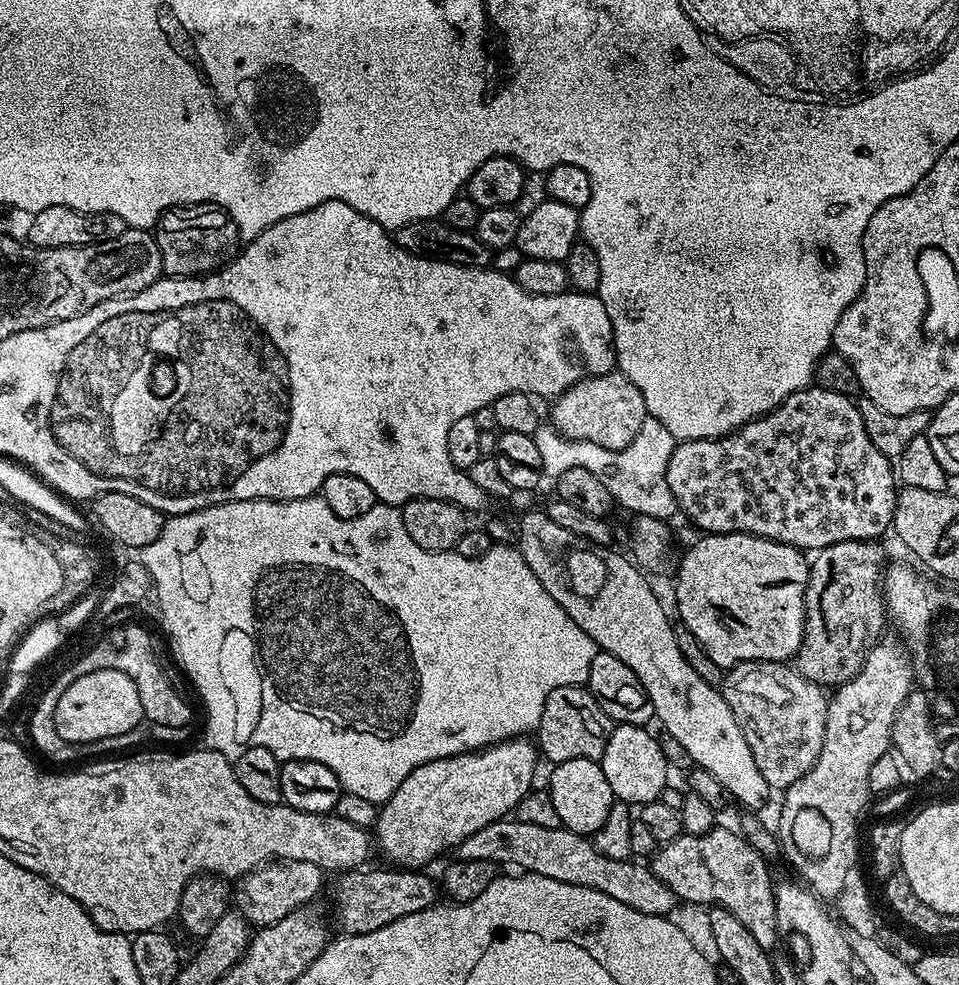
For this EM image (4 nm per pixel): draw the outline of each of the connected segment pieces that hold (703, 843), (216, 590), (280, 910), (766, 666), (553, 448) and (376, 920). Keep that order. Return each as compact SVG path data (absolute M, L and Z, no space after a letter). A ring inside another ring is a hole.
M719 826L701 836L681 834L677 840L657 847L650 860L652 873L670 886L677 901L730 910L730 914L754 934L758 946L772 950L775 949L778 925L774 879L767 866L764 857L739 831Z
M319 494L307 496L301 500L231 500L225 504L211 504L208 508L200 508L196 512L181 512L175 518L165 519L163 535L154 538L153 544L144 548L142 561L149 572L151 587L158 590L158 601L162 606L160 624L165 634L168 635L172 656L180 663L181 670L192 679L192 684L196 687L201 702L204 703L204 712L208 715L208 725L204 728L204 736L208 739L207 747L223 756L235 758L241 756L248 748L262 746L266 750L270 750L270 754L274 754L281 762L286 760L322 762L322 766L330 766L330 770L334 770L344 792L358 794L358 798L366 798L366 802L374 802L378 806L383 806L392 797L394 790L398 790L398 786L402 786L402 782L406 782L408 775L414 770L418 770L418 766L422 766L426 762L450 758L463 752L478 752L482 748L490 747L491 744L501 744L503 740L524 738L535 733L540 726L542 706L546 706L546 698L550 698L550 690L554 690L558 686L587 685L590 662L594 662L598 651L596 643L590 638L590 634L586 634L586 630L582 630L578 626L578 622L574 622L574 618L570 618L570 614L566 614L566 610L562 610L562 606L558 606L558 602L554 602L554 598L550 598L550 594L546 594L546 586L542 586L542 582L538 582L538 578L534 578L534 570L530 570L530 566L526 566L519 547L498 544L486 554L482 554L480 560L478 558L462 558L462 554L458 554L455 550L450 552L422 550L422 546L418 546L418 542L414 542L414 538L410 538L410 533L407 532L406 526L402 522L401 509L390 504L378 502L373 508L366 510L366 514L353 520L338 518L338 514L334 514L334 510L330 510L330 506L326 506L323 496Z
M285 860L269 862L239 877L234 888L234 908L245 916L249 925L261 929L267 924L286 918L286 914L303 909L320 891L325 891L326 873L323 868L314 866L314 862Z
M751 660L735 664L725 671L722 691L726 706L730 706L734 714L734 722L738 722L738 730L742 730L742 738L746 738L746 746L750 746L750 754L754 754L758 771L773 790L789 788L809 772L814 762L818 762L818 754L822 754L822 738L826 738L826 710L829 702L821 685L802 678L802 674L798 674L795 667L787 663Z
M651 418L645 420L642 430L638 430L634 436L634 442L620 451L594 446L594 442L568 440L551 426L542 426L532 437L542 458L545 477L555 480L568 469L581 467L597 476L605 484L613 501L619 507L621 505L630 510L633 515L668 520L673 513L677 513L676 500L666 482L666 466L669 465L670 454L676 449L678 441L672 437L670 430L666 430L666 426L662 426L662 422Z
M395 866L383 867L341 872L333 879L336 880L333 884L331 881L330 892L332 888L332 904L336 907L336 924L343 935L357 936L358 934L370 934L370 930L382 930L382 926L390 926L390 922L398 922L398 918L406 918L406 914L418 914L418 910L426 910L437 903L438 884L437 881L435 884L427 876L427 871Z

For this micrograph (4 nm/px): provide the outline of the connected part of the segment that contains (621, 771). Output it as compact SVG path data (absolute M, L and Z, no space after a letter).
M616 724L599 761L602 774L606 774L606 782L610 782L613 797L629 806L643 806L658 800L662 790L670 784L670 769L662 747L657 737L648 731L647 727L638 724Z

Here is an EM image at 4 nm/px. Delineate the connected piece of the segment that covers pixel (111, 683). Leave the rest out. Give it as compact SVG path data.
M94 670L94 674L82 674L71 684L66 686L66 694L58 698L58 706L54 713L54 726L58 734L66 742L78 744L94 742L96 739L110 738L111 735L124 734L132 730L144 720L144 711L142 710L142 698L138 698L138 686L122 674L122 670Z

